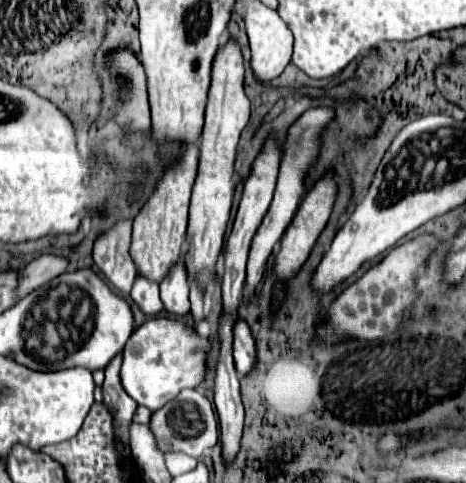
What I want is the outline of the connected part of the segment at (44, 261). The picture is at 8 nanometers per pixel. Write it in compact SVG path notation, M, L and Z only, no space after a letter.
M42 255L36 261L28 263L26 269L20 273L18 279L18 287L16 287L16 301L22 301L22 297L26 297L30 291L38 289L42 283L58 277L60 273L64 273L68 267L66 259L60 259L56 255Z

